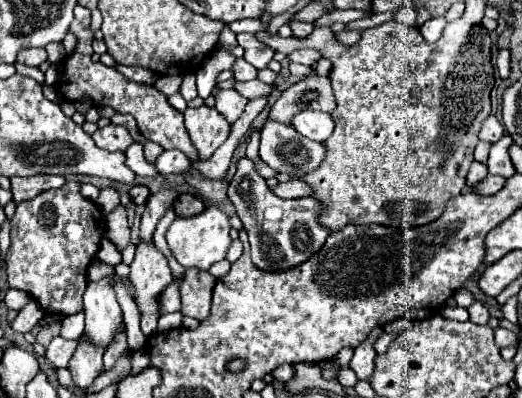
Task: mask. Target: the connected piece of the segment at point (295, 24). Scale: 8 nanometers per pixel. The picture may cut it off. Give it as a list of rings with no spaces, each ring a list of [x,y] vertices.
[[[290,20],[290,22],[288,22],[288,26],[292,28],[294,36],[298,36],[298,38],[304,38],[304,36],[308,36],[308,34],[312,34],[312,32],[314,32],[314,24],[310,24],[310,22]]]

